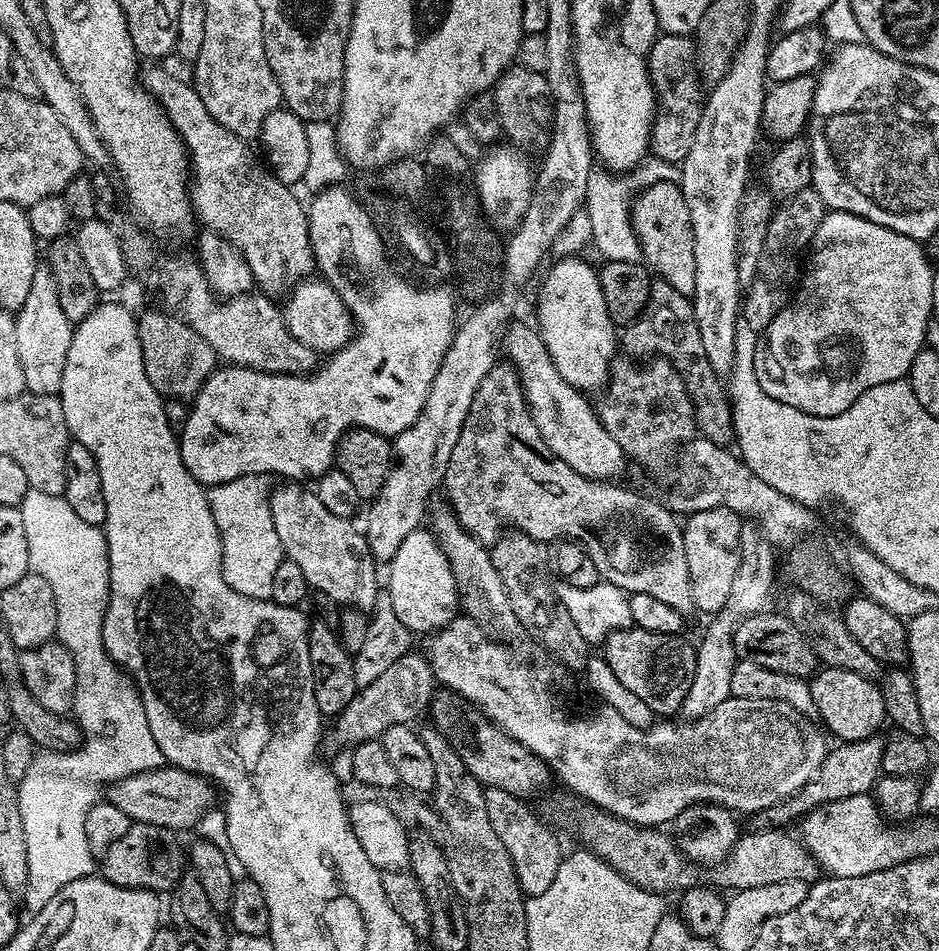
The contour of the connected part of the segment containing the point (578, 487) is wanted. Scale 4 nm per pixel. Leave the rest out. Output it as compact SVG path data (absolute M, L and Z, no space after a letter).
M497 362L482 378L482 386L478 386L478 394L474 394L474 402L470 402L470 414L462 426L462 434L458 434L458 442L454 446L454 451L450 454L450 462L446 466L446 474L442 481L442 488L448 491L447 503L461 522L466 521L466 529L473 540L480 541L485 546L491 546L504 535L506 529L524 532L530 538L541 542L551 542L571 538L587 548L590 558L594 558L594 566L598 566L598 574L601 581L618 586L629 594L650 594L650 598L658 598L660 602L666 602L666 606L674 606L674 610L688 614L694 608L694 590L690 588L690 569L686 567L686 546L684 545L684 529L677 513L668 507L667 503L651 500L648 496L643 496L640 492L631 492L628 488L619 488L619 483L605 482L602 480L591 480L582 474L578 474L562 458L555 456L542 442L542 434L538 434L538 426L534 426L532 415L528 409L528 403L524 397L524 387L520 381L520 375L515 368L507 362Z

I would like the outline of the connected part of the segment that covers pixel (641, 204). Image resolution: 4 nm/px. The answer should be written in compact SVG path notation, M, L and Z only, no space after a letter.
M666 181L657 184L649 183L640 197L631 201L631 220L633 232L641 246L643 263L659 279L665 280L678 294L691 298L694 294L694 230L690 226L690 206L686 206L686 198L682 194L679 183Z

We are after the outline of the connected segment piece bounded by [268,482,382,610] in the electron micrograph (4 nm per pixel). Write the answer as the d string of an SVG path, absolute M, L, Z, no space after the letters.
M300 482L281 485L281 488L271 489L268 505L285 557L302 569L309 589L316 591L317 588L320 596L330 598L344 608L370 610L382 588L382 580L376 577L378 561L372 557L363 531L357 525L355 528L349 517L330 514L311 487Z

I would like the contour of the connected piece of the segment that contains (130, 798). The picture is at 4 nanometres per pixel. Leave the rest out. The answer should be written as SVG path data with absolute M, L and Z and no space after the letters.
M171 766L139 772L133 776L123 776L121 780L111 781L107 786L107 803L122 810L122 814L126 814L132 821L138 824L166 826L173 830L195 829L200 820L213 811L212 803L215 800L217 803L218 800L218 792L213 781Z

